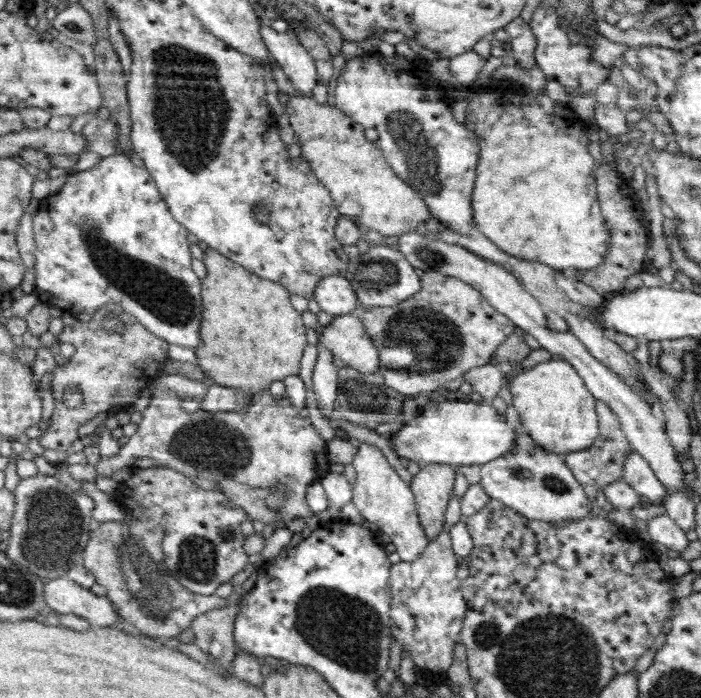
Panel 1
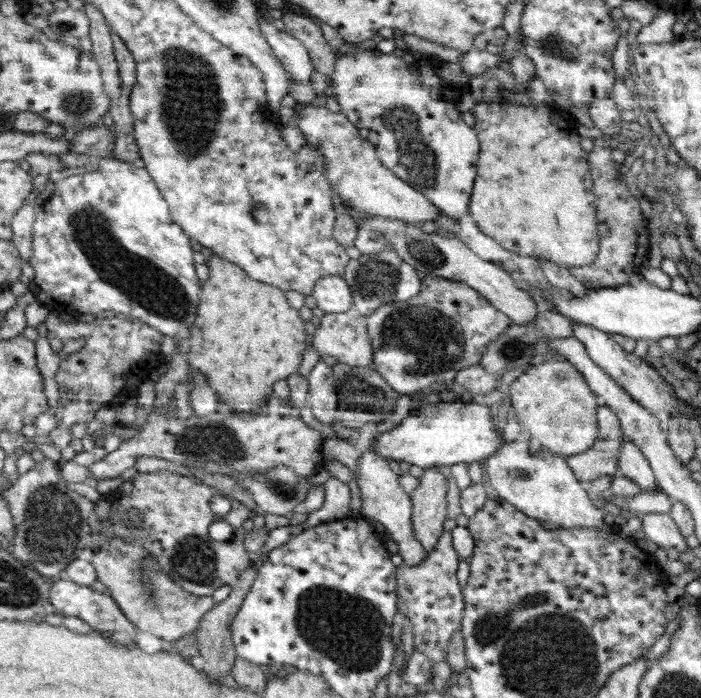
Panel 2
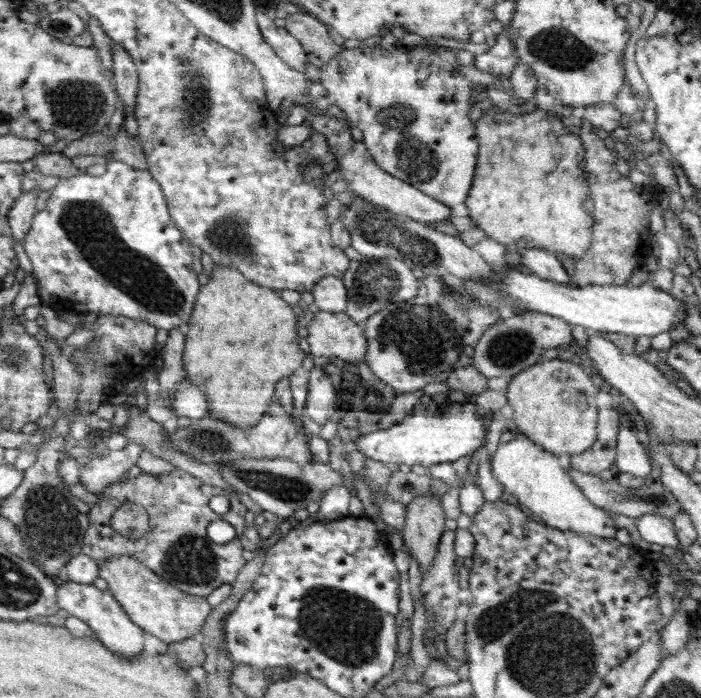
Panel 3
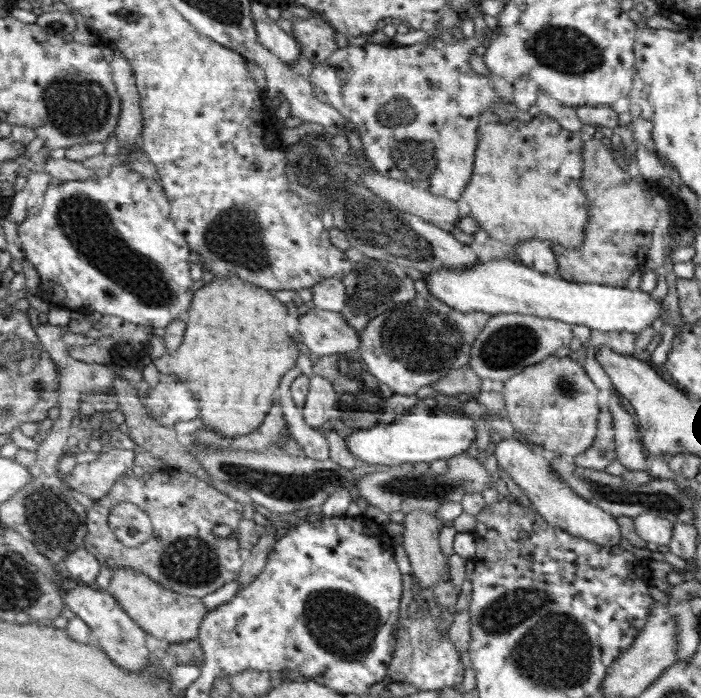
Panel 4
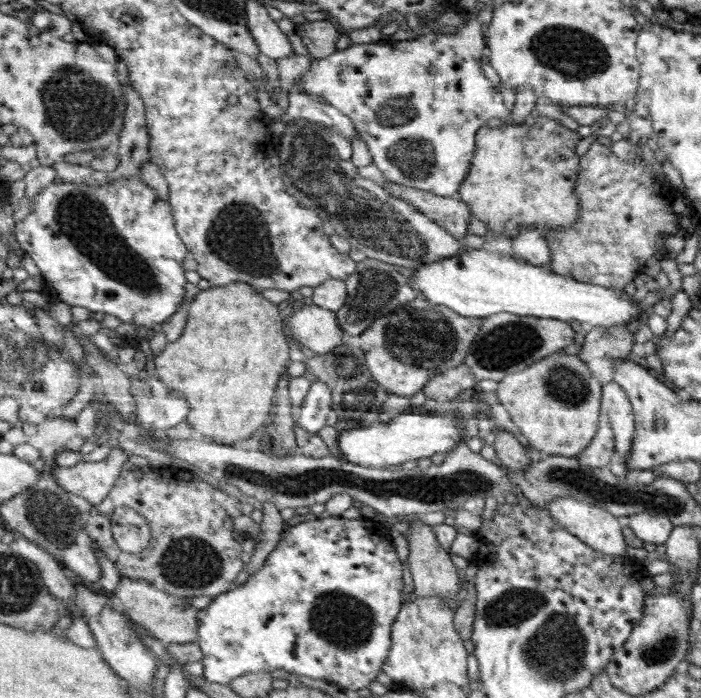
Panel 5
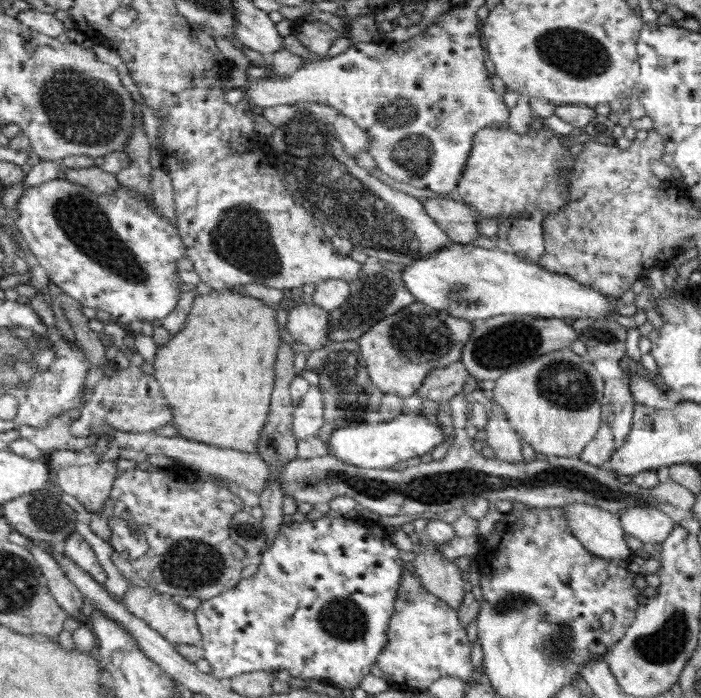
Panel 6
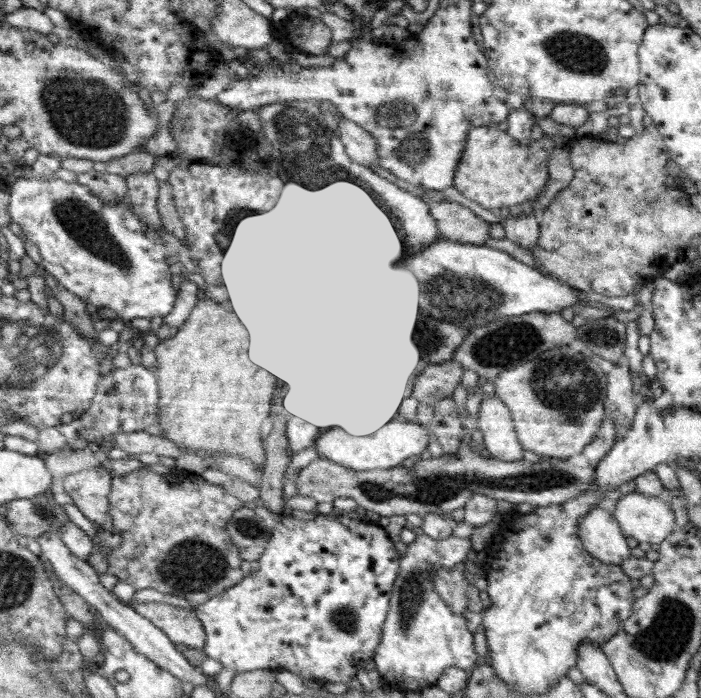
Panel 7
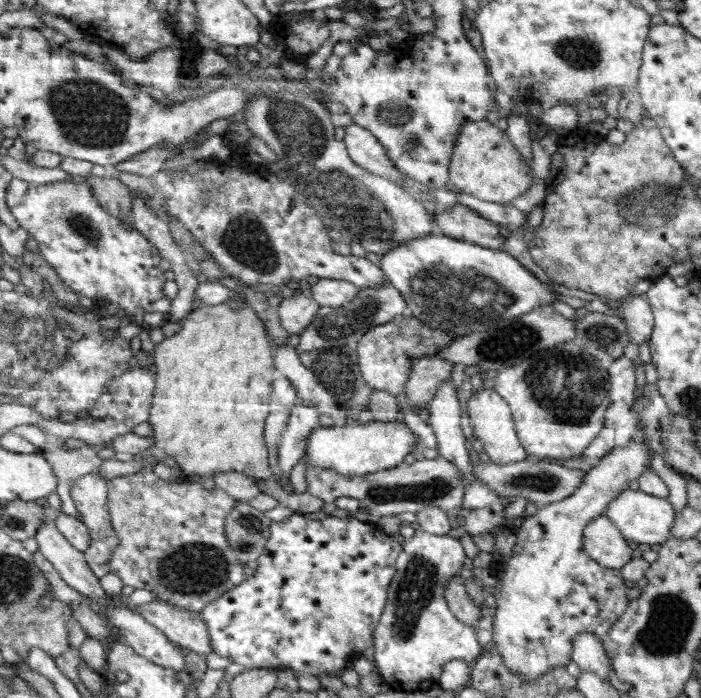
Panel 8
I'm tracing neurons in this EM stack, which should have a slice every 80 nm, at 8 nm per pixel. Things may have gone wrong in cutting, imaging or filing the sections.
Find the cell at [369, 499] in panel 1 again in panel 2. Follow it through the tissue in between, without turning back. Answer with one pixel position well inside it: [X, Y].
[383, 501]

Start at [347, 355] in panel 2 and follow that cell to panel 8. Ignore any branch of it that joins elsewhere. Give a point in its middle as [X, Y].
[296, 313]

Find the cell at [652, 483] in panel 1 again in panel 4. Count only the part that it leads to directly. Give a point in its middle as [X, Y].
[629, 452]

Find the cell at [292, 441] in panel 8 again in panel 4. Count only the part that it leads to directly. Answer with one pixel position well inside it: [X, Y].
[320, 407]

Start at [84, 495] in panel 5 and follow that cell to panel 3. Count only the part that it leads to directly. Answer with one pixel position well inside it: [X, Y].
[97, 475]

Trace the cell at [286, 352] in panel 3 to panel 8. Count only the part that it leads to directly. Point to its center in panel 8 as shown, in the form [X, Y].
[206, 412]

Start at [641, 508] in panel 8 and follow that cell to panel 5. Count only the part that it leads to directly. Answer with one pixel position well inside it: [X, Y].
[650, 527]

